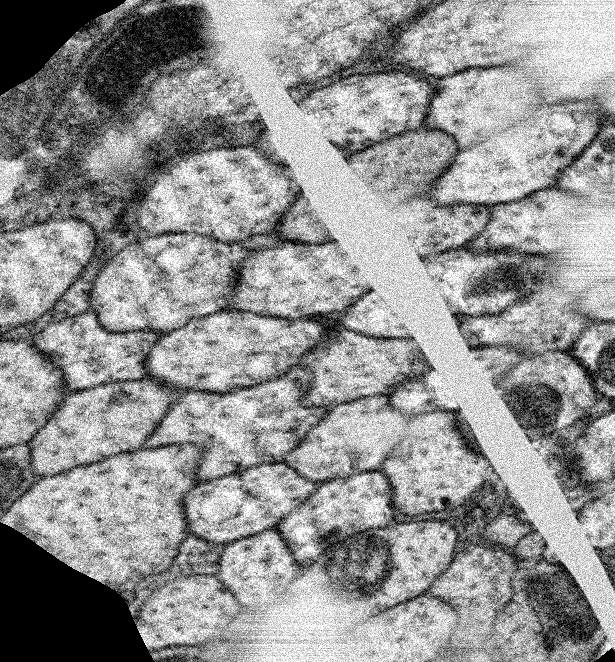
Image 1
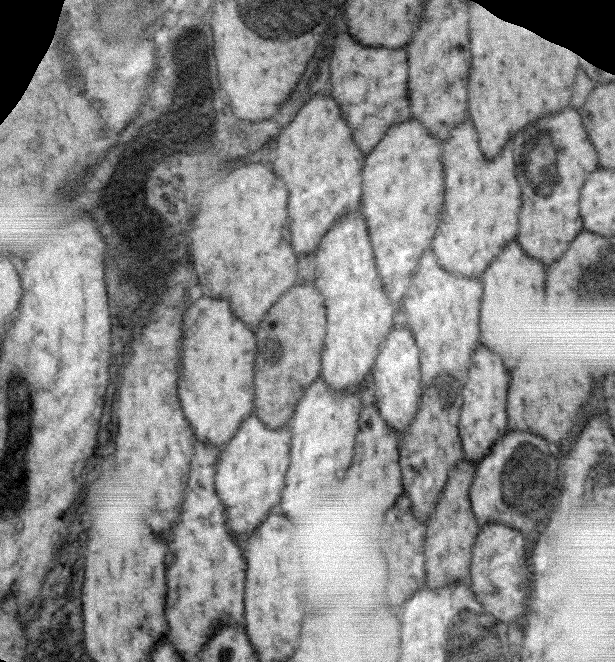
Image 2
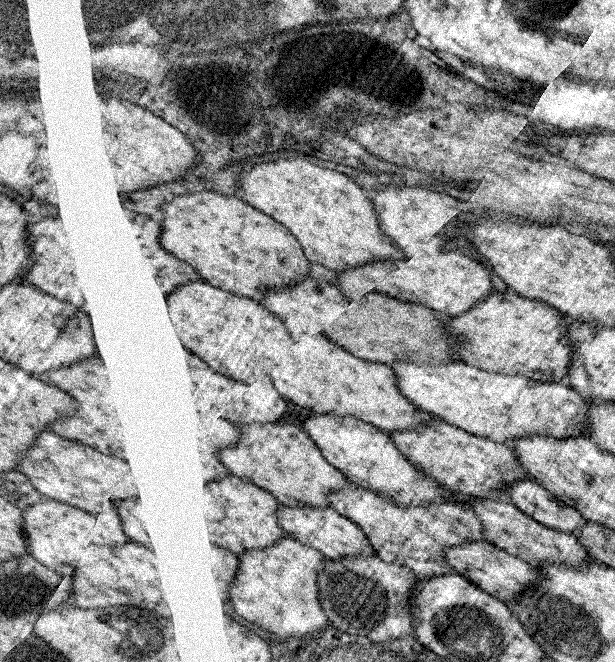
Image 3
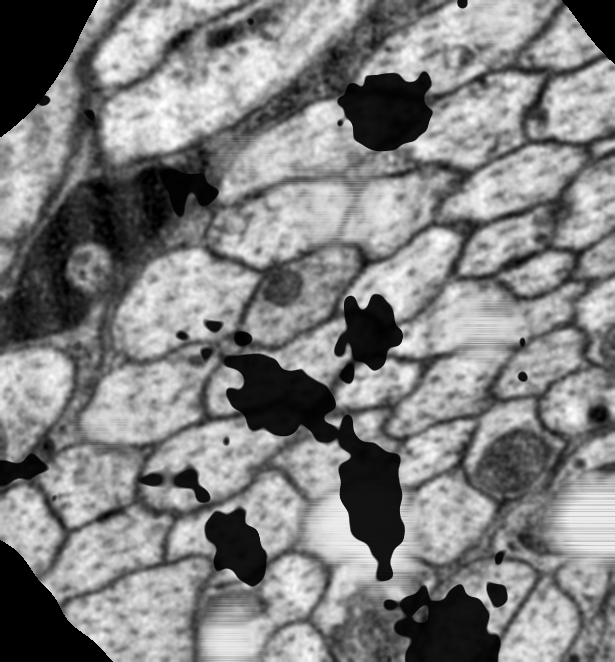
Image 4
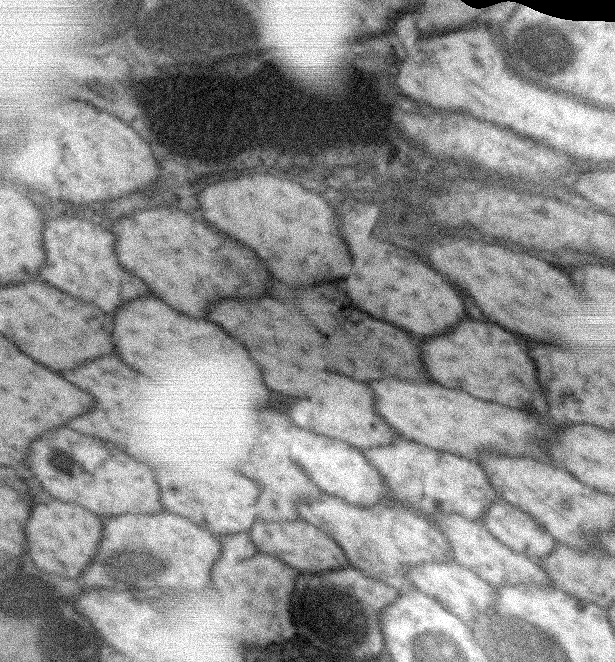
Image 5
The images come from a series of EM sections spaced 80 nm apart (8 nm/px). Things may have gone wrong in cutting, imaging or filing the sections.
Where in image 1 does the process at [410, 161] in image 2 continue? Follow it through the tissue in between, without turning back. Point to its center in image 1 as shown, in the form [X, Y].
[230, 351]

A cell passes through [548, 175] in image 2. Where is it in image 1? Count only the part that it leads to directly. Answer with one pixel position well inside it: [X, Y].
[226, 510]

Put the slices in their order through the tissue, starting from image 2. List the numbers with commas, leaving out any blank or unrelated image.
2, 4, 5, 3, 1

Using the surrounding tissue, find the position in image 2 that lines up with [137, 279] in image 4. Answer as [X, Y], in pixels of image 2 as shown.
[203, 222]

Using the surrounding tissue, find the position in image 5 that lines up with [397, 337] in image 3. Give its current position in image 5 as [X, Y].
[389, 360]

